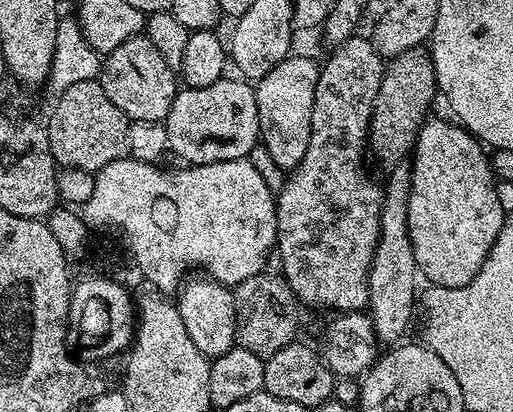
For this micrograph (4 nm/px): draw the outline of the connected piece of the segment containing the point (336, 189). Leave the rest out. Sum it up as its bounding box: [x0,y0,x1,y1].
[275,34,385,313]

